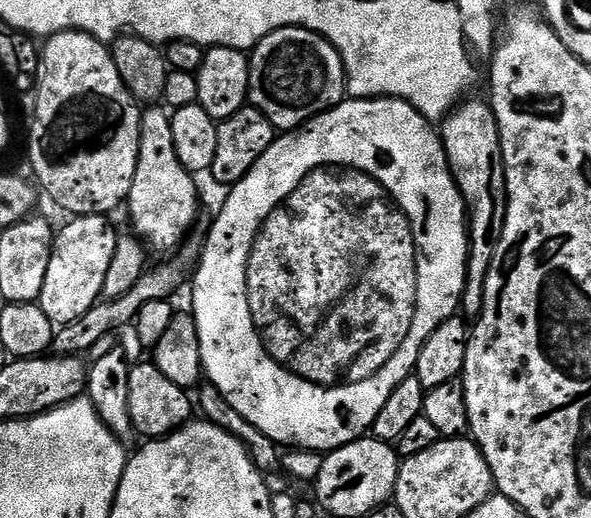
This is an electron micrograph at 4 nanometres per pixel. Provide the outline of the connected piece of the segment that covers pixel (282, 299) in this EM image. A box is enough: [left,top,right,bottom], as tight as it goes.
[246,166,418,374]

